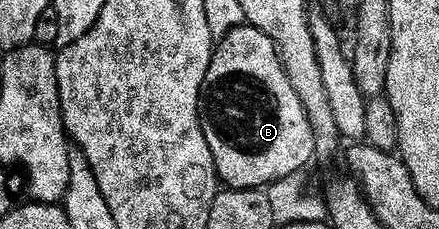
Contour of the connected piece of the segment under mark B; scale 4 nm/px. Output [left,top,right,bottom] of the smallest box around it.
[199,23,317,190]

